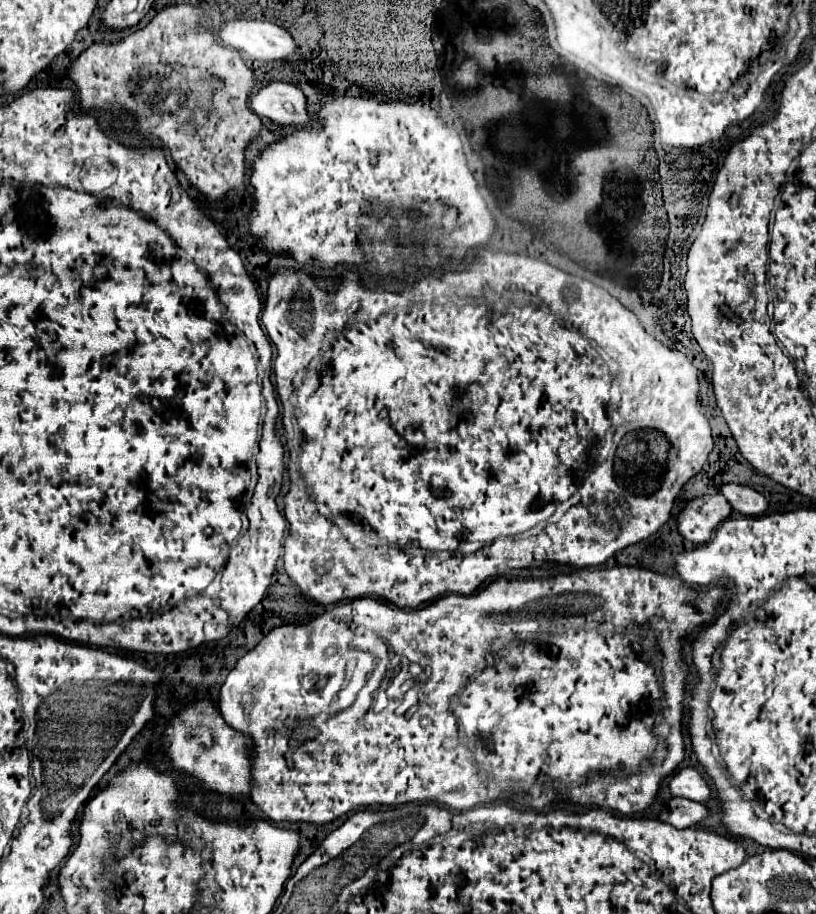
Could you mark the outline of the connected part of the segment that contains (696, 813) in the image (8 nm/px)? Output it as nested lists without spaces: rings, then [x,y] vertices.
[[[670,798],[666,806],[668,806],[668,822],[676,828],[694,826],[708,814],[704,804],[698,804],[688,798]]]

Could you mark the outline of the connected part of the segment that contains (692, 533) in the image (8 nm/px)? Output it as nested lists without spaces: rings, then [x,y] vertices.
[[[722,494],[698,496],[682,508],[678,516],[678,532],[694,544],[704,544],[712,536],[714,528],[730,516],[730,512],[732,508]]]

